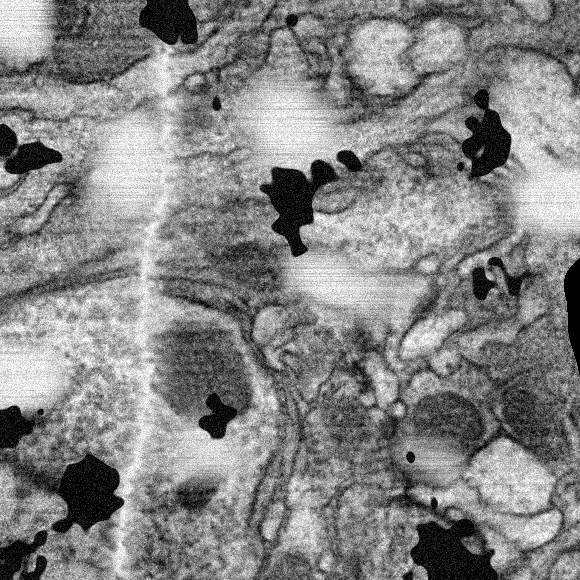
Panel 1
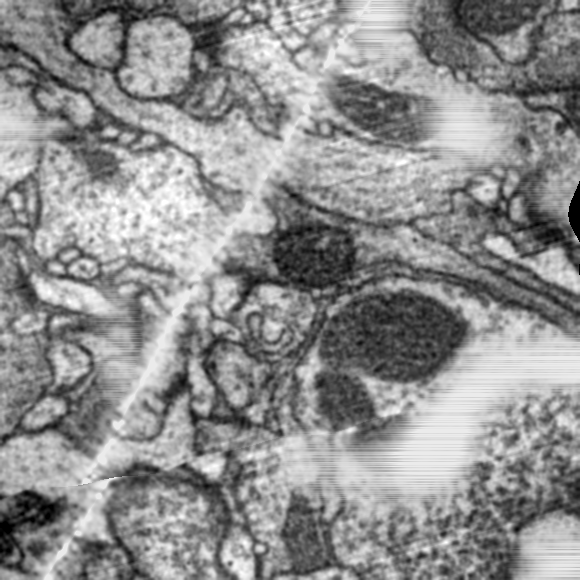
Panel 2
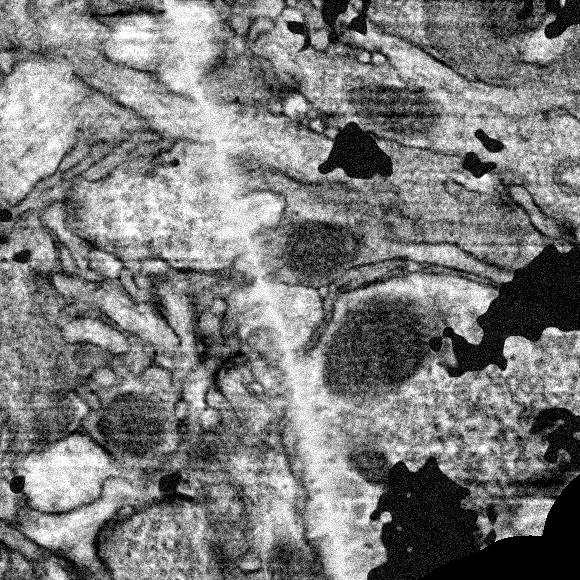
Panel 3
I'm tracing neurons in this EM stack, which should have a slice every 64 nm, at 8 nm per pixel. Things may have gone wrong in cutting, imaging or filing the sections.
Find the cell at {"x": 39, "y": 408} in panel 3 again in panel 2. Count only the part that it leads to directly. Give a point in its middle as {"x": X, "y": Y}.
{"x": 49, "y": 410}

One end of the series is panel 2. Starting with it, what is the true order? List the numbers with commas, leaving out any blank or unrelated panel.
2, 3, 1

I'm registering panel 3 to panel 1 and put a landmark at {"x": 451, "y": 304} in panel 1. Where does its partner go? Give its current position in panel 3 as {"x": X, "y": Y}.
{"x": 128, "y": 302}

